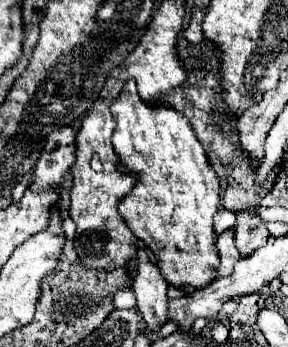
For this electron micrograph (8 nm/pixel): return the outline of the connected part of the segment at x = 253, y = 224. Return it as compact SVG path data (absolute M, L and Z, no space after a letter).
M250 204L244 210L236 212L236 248L240 250L242 256L252 254L256 248L264 246L268 240L268 230L266 230L266 222L260 218L260 214L256 212L260 204Z

